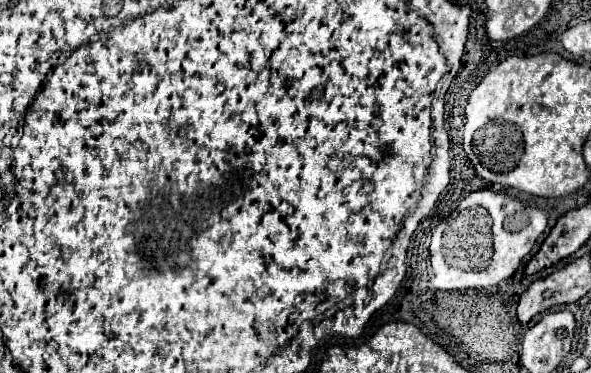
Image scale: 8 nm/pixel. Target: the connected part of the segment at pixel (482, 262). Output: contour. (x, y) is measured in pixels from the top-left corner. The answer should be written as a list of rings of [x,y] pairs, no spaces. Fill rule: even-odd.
[[[476,190],[464,196],[464,200],[442,216],[438,226],[432,232],[430,242],[430,282],[438,290],[466,290],[466,288],[488,288],[496,286],[502,280],[510,278],[522,258],[530,254],[538,236],[546,230],[548,214],[534,206],[524,206],[520,200],[514,200],[506,194],[496,194],[492,190]]]

